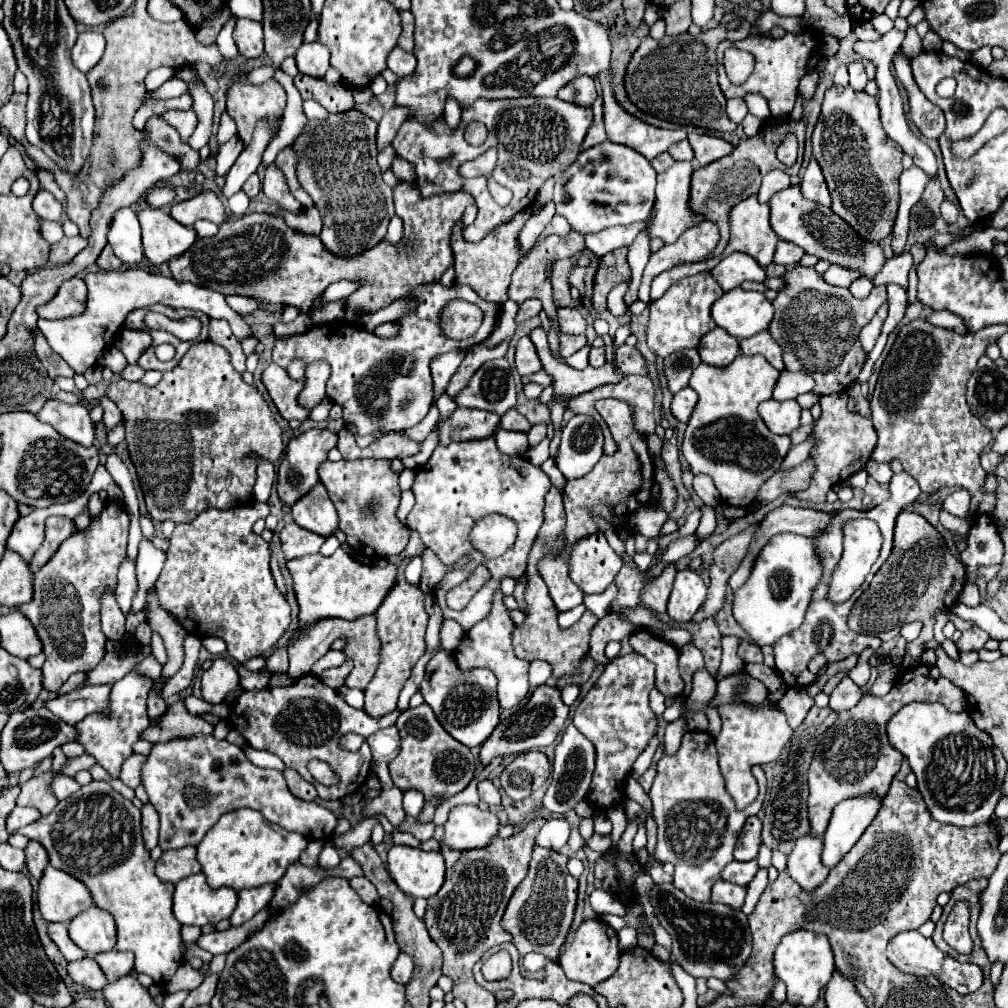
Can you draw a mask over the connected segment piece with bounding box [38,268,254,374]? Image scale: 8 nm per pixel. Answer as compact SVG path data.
M142 268L90 272L84 276L84 282L88 286L88 300L86 300L86 310L82 314L58 318L58 320L44 320L44 318L38 320L38 330L48 340L50 348L56 354L60 354L76 374L84 374L90 366L96 364L98 356L106 350L106 346L114 344L114 338L118 338L128 312L156 304L156 302L170 306L170 308L200 310L212 318L226 318L234 336L240 342L248 336L254 336L250 326L240 318L240 314L236 314L226 304L224 294L214 292L210 288L202 288L202 286L196 286L190 282L178 282L174 278L168 278L162 274L152 274Z

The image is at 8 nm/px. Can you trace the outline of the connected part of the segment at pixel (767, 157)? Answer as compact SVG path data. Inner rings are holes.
M776 118L764 120L760 132L758 132L756 136L752 136L752 138L740 140L740 144L734 148L734 152L732 152L730 156L726 156L726 158L714 162L714 164L708 164L706 168L696 168L696 170L694 170L694 176L692 176L692 198L690 198L690 200L692 200L692 208L694 208L696 212L702 212L702 216L706 216L706 220L710 218L710 220L712 220L714 224L718 224L718 228L720 228L720 242L718 242L718 246L714 248L714 252L712 252L710 256L722 254L722 250L724 250L726 244L728 244L728 234L730 234L730 222L728 222L728 218L730 218L730 210L732 210L738 202L742 202L742 200L754 196L754 194L758 192L758 188L760 188L762 178L764 178L770 170L778 168L778 170L786 172L788 176L796 176L796 174L798 174L800 164L802 164L802 152L798 154L798 162L796 162L792 168L788 168L788 166L784 166L782 162L778 162L778 158L776 158L776 148L778 148L780 140L782 140L788 132L794 132L794 134L798 136L798 140L804 140L804 134L806 134L806 120L804 120L804 118L800 118L800 120L790 120L790 118L786 118L786 120L788 120L788 122L778 122Z

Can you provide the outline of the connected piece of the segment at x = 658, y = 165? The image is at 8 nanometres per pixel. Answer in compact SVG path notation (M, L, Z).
M662 152L660 156L656 156L656 158L652 160L652 168L654 168L658 174L664 172L664 170L668 170L672 164L674 164L674 158L672 158L668 152Z

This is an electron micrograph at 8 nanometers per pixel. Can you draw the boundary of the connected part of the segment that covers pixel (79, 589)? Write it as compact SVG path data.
M106 502L102 514L98 520L90 524L90 528L82 532L74 532L62 548L50 558L50 564L42 566L34 574L34 596L28 604L16 606L18 612L22 612L34 626L40 642L42 652L46 656L46 662L42 666L42 686L50 692L58 692L60 686L74 674L74 672L90 672L102 660L104 656L104 644L106 636L100 630L100 594L104 588L116 588L116 572L120 560L126 556L126 544L128 544L128 514L124 506Z

